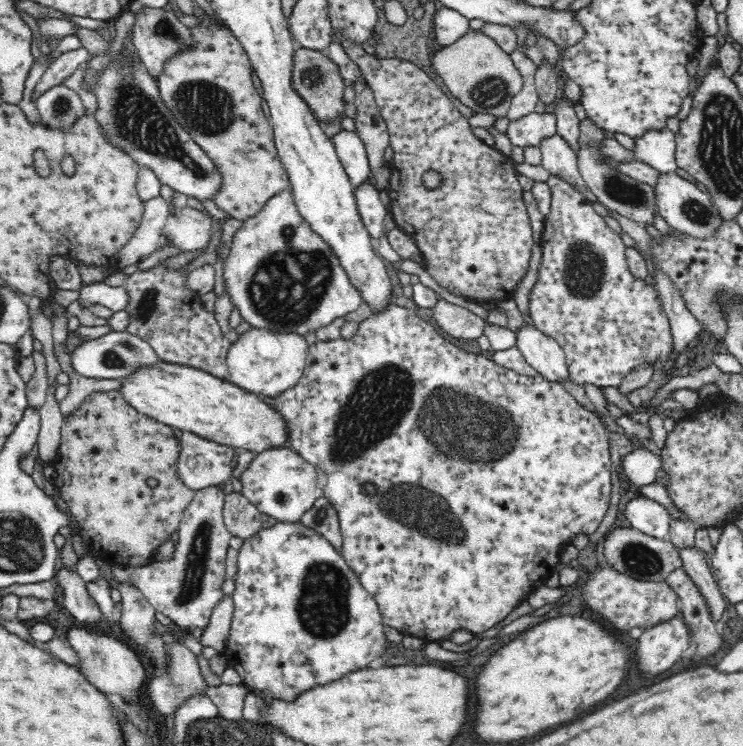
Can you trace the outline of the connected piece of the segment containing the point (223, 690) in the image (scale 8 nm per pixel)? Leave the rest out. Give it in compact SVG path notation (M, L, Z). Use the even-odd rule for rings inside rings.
M222 683L219 686L206 687L205 690L207 690L205 695L218 707L220 717L234 722L238 722L238 720L243 718L245 705L244 699L247 697L248 692L252 692L252 690L244 684L234 684L234 686L230 686L229 684Z

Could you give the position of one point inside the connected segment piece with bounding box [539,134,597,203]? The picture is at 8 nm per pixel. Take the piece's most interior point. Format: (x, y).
(558, 158)

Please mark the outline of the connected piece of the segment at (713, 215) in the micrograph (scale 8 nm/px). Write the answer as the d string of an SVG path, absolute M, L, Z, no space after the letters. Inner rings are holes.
M676 172L662 173L658 182L654 184L654 193L660 216L674 231L692 239L710 239L721 228L723 216L720 216L716 205L710 201L711 196L701 185L681 178Z

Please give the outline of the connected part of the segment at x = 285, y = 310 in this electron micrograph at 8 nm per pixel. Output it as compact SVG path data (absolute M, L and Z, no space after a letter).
M290 189L268 199L252 218L243 220L233 237L223 268L224 293L252 328L306 336L362 304L337 256L299 213Z

